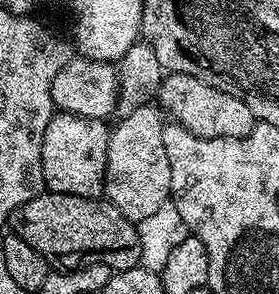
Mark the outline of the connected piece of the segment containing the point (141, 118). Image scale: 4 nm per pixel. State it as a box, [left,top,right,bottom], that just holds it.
[103,104,172,224]

